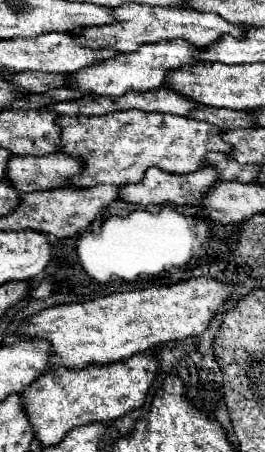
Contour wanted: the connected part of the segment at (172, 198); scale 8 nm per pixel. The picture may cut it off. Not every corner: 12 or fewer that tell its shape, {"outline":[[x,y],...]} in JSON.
{"outline":[[213,167],[187,175],[145,171],[119,199],[135,205],[195,205],[217,181]]}

